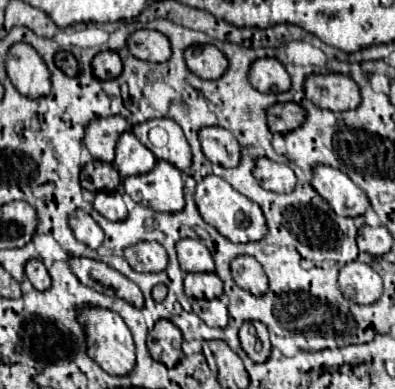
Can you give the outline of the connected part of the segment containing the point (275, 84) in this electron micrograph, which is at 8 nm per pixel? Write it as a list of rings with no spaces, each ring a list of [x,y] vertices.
[[[262,57],[250,65],[248,81],[260,93],[282,93],[290,89],[290,75],[278,59]]]

